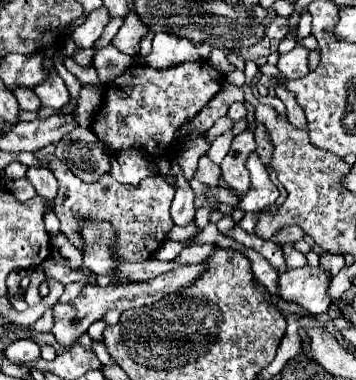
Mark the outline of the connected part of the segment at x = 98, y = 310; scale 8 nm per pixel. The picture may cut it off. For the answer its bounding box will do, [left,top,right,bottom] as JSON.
[52,263,206,347]

